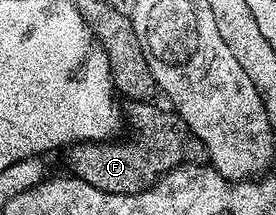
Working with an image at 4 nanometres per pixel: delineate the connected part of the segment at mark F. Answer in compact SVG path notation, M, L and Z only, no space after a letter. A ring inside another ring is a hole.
M128 101L126 105L126 129L128 125L128 138L125 141L121 139L109 139L106 141L83 141L80 145L69 145L66 150L68 156L68 169L67 172L73 177L82 179L86 183L90 183L90 187L98 187L98 191L110 191L114 195L134 195L138 191L146 191L150 186L155 183L159 177L165 177L171 169L176 169L179 165L198 165L207 158L208 152L202 143L202 139L198 139L198 135L194 135L194 131L190 131L190 127L186 127L186 123L181 119L175 111L171 108L163 107L159 109L158 106L152 105L148 101Z

